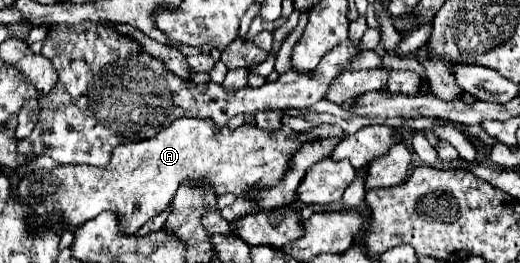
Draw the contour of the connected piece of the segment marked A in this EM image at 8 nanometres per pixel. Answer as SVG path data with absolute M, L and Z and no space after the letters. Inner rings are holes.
M178 119L174 123L170 123L166 129L162 129L156 137L152 139L144 139L138 143L124 143L120 147L116 147L112 151L112 159L106 167L92 167L92 165L58 165L54 169L36 169L32 173L28 173L16 189L16 195L22 197L22 201L28 199L40 199L40 203L34 205L34 201L30 201L32 211L38 217L48 219L54 211L60 211L60 221L70 221L72 227L82 225L88 219L94 219L98 213L102 211L112 211L118 215L120 219L120 229L122 233L136 233L148 219L156 217L160 211L164 211L172 199L174 199L174 191L178 189L178 183L182 183L184 179L200 179L206 177L210 185L214 185L216 195L228 193L232 191L236 197L240 197L242 193L250 191L256 183L262 181L264 187L272 187L274 183L278 183L278 179L292 167L292 155L304 145L304 143L314 143L314 141L322 141L322 139L344 139L344 131L336 125L318 125L314 129L310 129L310 133L300 133L296 139L292 139L294 131L288 125L282 125L282 129L278 133L274 131L264 131L258 125L252 123L244 123L238 129L228 129L222 127L220 133L214 133L214 121L212 119ZM44 199L60 199L60 203L54 205L46 205Z

